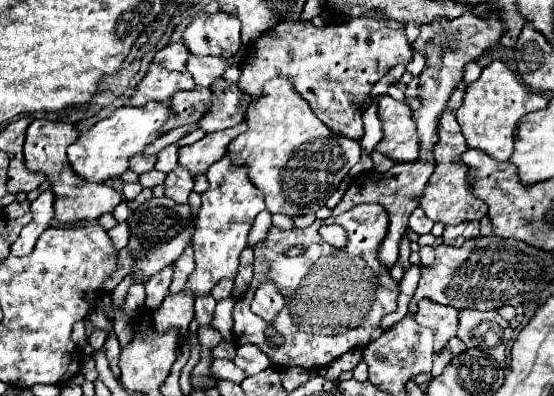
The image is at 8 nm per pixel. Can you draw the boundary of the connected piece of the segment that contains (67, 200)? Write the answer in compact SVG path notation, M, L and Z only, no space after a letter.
M33 120L27 128L25 140L25 164L29 170L41 170L51 180L51 188L55 194L55 218L59 222L77 222L77 220L93 220L121 202L121 194L105 184L87 182L79 174L73 172L71 162L67 160L67 148L79 138L79 132L69 122L49 122L49 120Z

